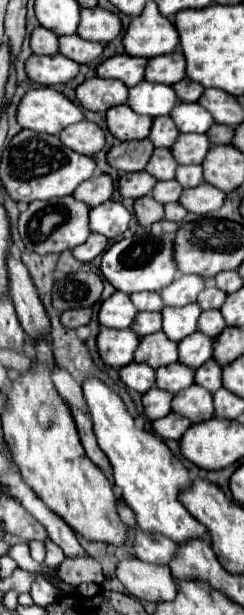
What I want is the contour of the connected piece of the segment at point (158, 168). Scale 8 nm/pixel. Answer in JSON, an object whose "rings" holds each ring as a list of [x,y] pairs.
{"rings":[[[155,149],[153,159],[145,167],[145,171],[149,171],[153,177],[157,177],[157,181],[169,181],[169,179],[175,179],[177,165],[179,163],[173,159],[171,149]]]}

